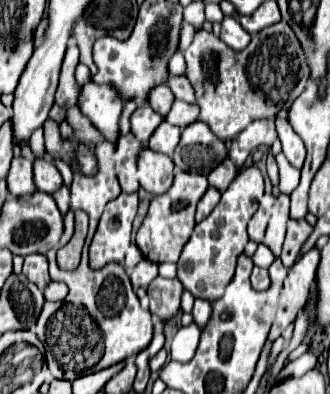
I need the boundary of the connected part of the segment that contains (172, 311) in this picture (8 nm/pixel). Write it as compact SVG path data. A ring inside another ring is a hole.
M157 276L147 288L147 294L151 300L149 302L151 314L163 320L171 320L179 312L181 292L183 292L183 284L177 278L167 280L167 278Z

